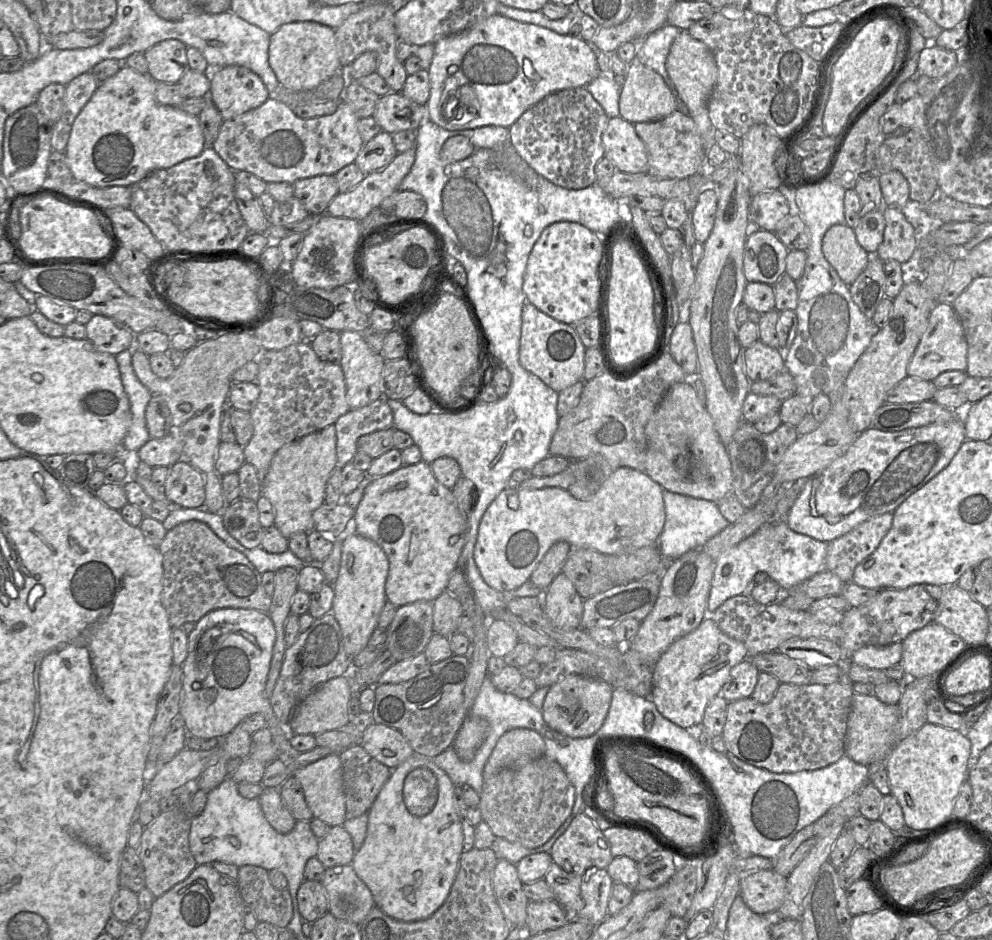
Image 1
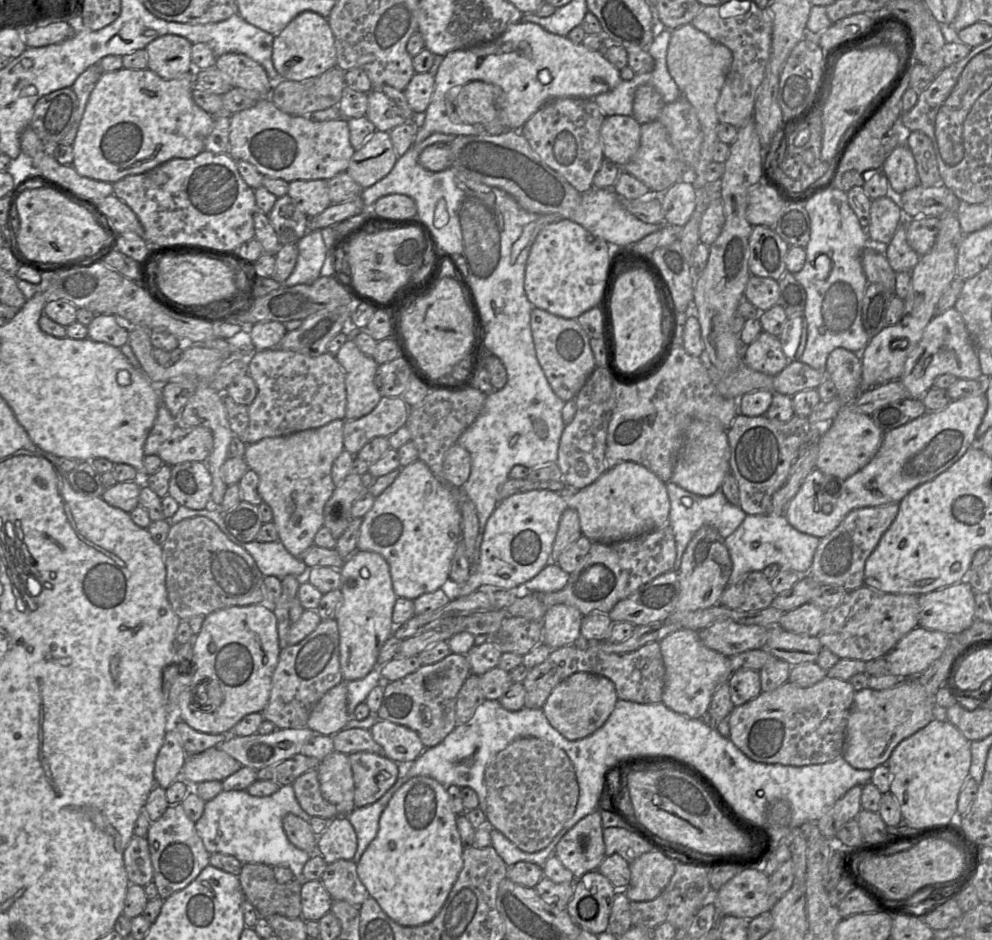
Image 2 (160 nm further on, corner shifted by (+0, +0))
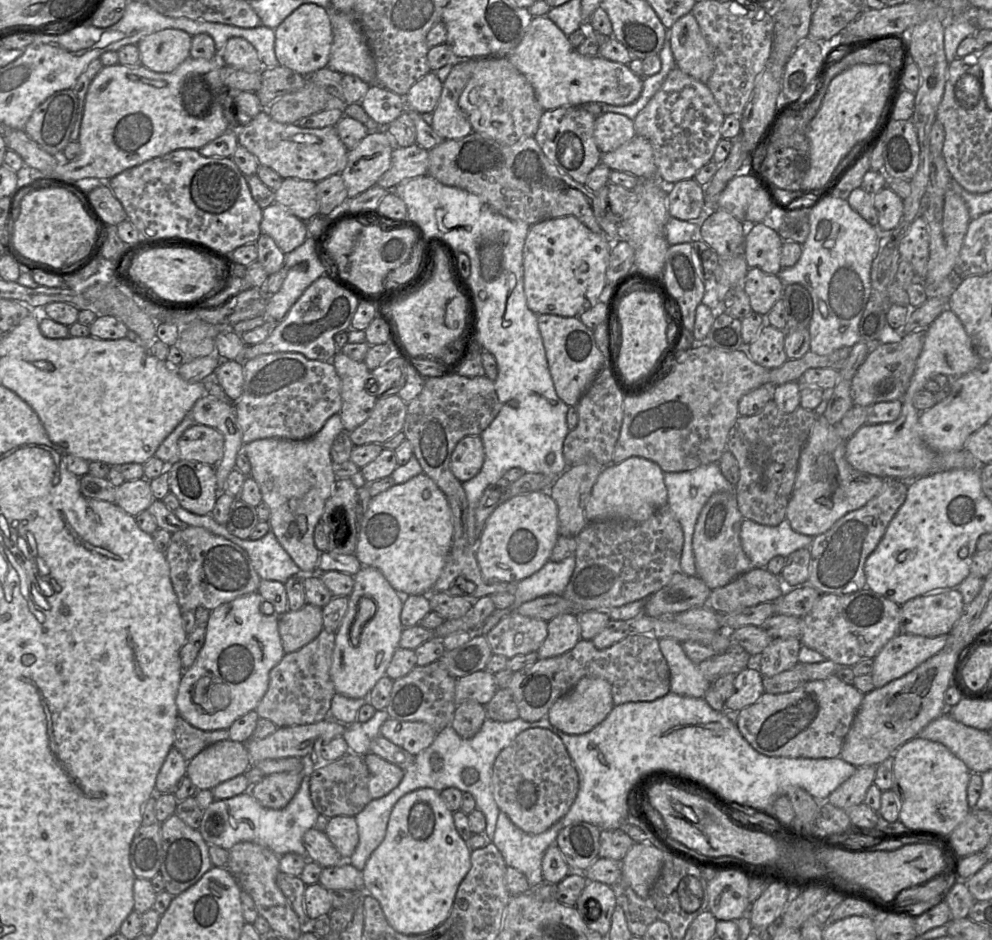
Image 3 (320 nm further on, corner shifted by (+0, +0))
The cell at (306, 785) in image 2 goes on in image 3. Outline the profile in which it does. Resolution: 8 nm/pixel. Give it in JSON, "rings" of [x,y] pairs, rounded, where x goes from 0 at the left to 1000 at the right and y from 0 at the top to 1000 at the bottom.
{"rings":[[[351,800],[348,804],[313,818],[313,847],[319,862],[330,870],[358,869],[375,851],[372,845],[372,820],[366,804]]]}

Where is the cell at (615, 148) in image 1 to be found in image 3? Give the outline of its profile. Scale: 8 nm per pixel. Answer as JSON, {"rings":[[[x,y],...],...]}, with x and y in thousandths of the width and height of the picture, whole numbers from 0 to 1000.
{"rings":[[[607,120],[600,127],[598,145],[607,164],[617,162],[641,145],[639,130],[627,121]]]}

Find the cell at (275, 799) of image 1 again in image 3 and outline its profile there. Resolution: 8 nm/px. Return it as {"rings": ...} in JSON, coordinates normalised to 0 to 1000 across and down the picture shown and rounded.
{"rings":[[[318,881],[311,882],[305,889],[305,899],[309,913],[322,919],[325,923],[343,921],[349,917],[331,893],[328,885]]]}

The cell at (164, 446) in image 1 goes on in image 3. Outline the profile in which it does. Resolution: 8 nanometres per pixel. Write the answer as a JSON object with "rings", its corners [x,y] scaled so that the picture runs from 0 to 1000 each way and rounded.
{"rings":[[[196,451],[179,469],[182,489],[194,489],[218,497],[226,484],[226,464],[219,456]]]}

